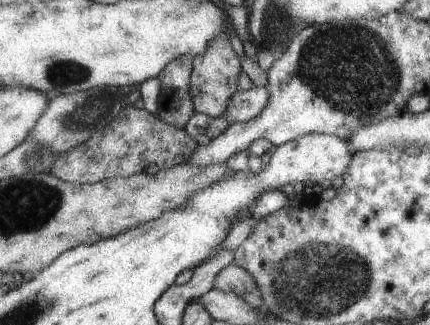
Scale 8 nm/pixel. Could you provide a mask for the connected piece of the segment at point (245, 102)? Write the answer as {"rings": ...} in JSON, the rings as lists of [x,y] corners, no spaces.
{"rings":[[[251,87],[245,91],[236,91],[232,98],[227,100],[223,116],[227,124],[241,123],[250,120],[263,110],[263,106],[270,98],[266,87]]]}

